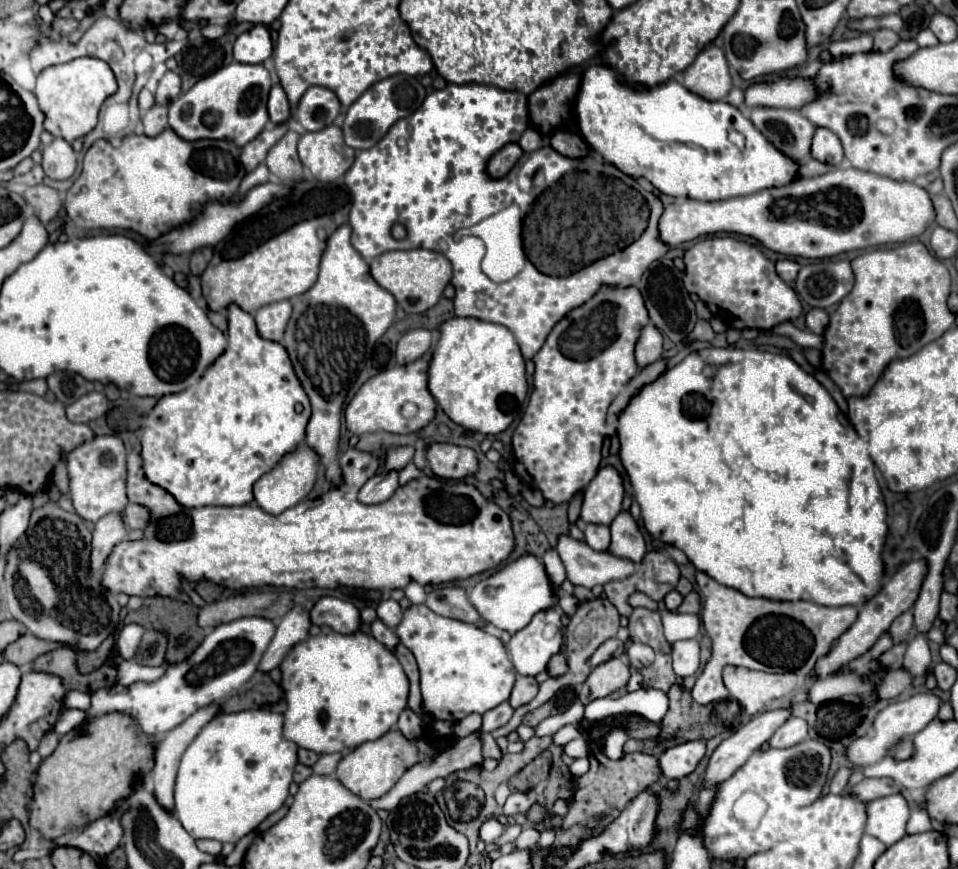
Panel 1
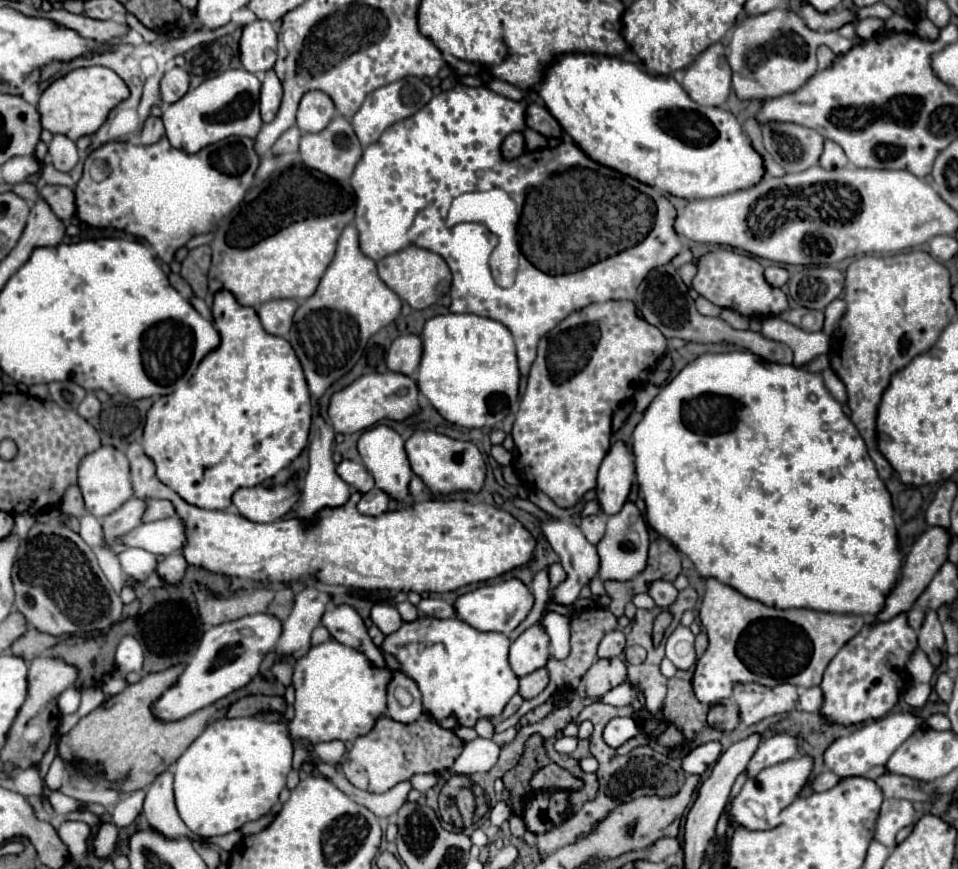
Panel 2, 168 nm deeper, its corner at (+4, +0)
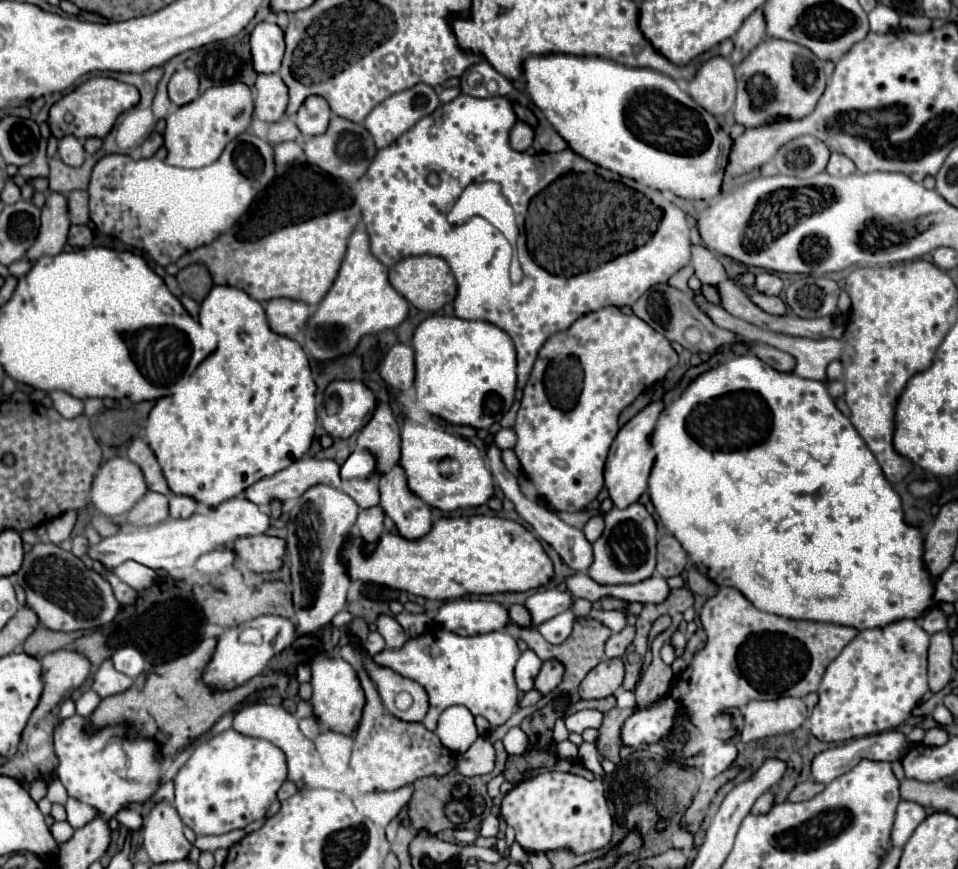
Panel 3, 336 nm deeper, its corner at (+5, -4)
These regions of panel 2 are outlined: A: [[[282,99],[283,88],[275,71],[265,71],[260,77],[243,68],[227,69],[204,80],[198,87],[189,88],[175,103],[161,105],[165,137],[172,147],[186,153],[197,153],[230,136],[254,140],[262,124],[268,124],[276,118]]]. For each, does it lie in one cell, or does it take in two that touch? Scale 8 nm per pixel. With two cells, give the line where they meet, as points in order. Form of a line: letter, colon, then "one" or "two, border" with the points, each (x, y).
A: two, border (262, 77), (260, 80), (258, 108), (263, 123)

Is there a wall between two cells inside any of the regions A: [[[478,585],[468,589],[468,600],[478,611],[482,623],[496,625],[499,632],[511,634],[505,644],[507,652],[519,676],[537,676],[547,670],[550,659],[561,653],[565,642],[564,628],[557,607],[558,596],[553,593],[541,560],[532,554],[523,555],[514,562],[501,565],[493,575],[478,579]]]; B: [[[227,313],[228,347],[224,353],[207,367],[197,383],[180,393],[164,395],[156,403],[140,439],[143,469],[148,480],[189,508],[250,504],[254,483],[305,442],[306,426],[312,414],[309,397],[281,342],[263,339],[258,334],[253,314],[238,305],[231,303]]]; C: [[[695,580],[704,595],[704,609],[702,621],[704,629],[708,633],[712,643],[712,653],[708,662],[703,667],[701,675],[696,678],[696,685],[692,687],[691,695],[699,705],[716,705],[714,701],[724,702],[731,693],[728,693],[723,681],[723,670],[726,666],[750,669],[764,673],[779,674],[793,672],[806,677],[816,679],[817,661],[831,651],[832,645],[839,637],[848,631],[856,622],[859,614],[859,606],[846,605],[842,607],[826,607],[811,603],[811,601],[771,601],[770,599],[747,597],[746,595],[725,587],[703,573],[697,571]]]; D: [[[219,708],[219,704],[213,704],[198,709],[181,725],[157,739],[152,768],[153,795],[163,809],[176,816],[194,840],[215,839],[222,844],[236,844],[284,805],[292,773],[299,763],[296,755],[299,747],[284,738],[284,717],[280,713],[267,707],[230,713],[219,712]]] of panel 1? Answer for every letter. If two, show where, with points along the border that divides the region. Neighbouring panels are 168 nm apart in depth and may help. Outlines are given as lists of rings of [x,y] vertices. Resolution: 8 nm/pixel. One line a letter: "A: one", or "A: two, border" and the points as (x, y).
A: two, border (556, 606), (551, 605), (543, 608), (521, 629), (518, 629), (511, 635)
B: one
C: one
D: two, border (219, 712), (193, 737), (181, 754), (174, 782), (173, 813)

